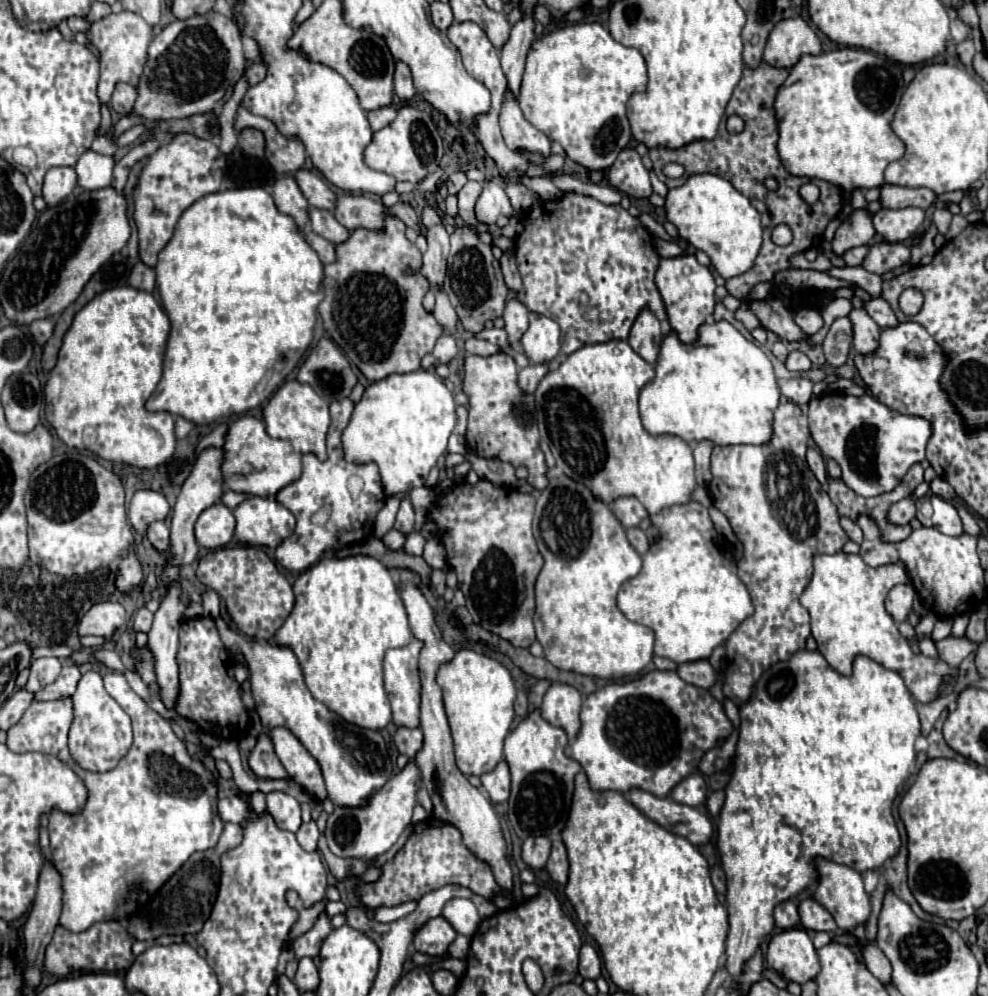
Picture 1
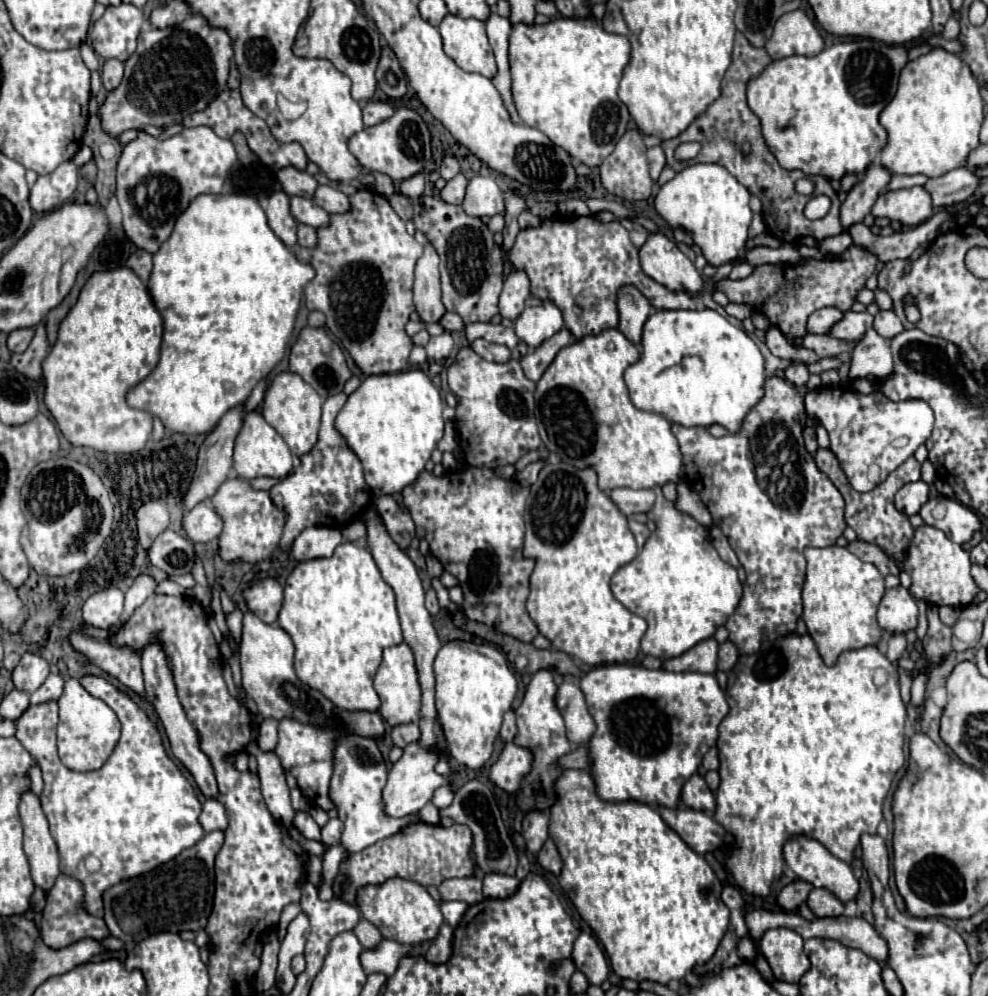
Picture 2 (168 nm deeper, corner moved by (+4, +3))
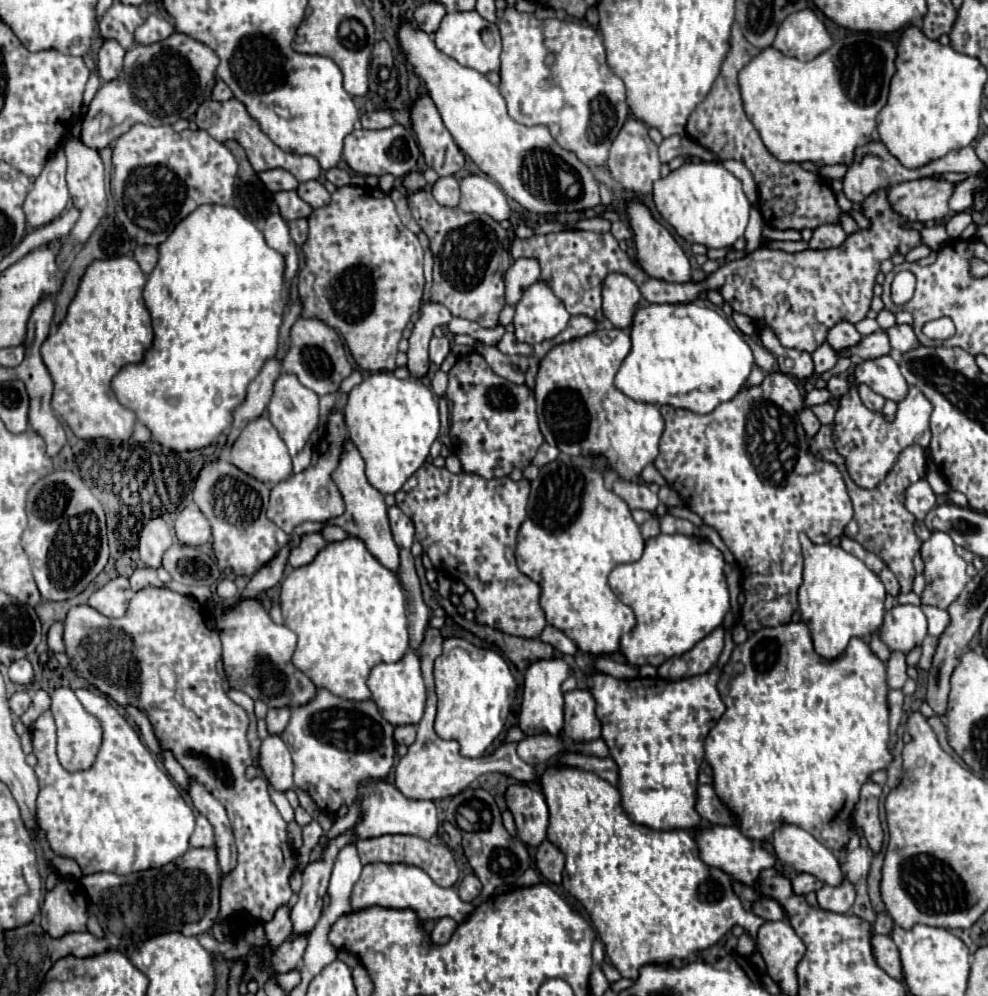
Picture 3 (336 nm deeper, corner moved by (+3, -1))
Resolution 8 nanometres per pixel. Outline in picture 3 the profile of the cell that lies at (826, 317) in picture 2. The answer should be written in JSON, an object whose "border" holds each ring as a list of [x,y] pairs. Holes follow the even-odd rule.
{"border":[[[841,321],[827,335],[827,343],[835,351],[845,351],[845,349],[857,345],[861,339],[863,339],[863,335],[859,335],[859,331],[855,329],[855,325],[851,325],[849,321]]]}

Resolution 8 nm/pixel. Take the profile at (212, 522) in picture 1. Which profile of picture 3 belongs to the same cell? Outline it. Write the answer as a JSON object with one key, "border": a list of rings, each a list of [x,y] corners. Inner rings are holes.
{"border":[[[187,505],[175,519],[175,533],[183,545],[205,545],[211,539],[211,525],[195,505]]]}

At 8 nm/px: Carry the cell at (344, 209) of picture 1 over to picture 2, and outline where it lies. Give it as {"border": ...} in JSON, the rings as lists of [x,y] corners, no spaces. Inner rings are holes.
{"border":[[[320,185],[316,189],[314,201],[316,201],[316,205],[320,205],[330,215],[350,211],[350,199],[348,199],[348,195],[344,195],[342,191],[338,191],[338,189],[330,187],[330,185]]]}

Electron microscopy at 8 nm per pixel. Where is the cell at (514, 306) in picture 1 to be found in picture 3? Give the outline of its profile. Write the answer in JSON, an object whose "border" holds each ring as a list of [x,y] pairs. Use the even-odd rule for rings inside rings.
{"border":[[[515,259],[513,265],[505,273],[505,301],[509,305],[517,305],[523,291],[535,283],[541,275],[537,259]]]}

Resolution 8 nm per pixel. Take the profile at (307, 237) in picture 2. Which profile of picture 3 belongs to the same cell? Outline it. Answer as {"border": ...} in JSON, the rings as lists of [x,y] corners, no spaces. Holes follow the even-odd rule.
{"border":[[[293,219],[287,223],[289,225],[289,235],[297,245],[303,245],[307,239],[307,219]]]}

